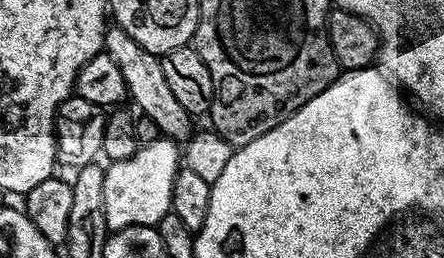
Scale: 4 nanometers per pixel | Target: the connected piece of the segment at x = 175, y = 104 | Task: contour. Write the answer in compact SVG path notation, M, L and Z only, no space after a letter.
M117 25L107 28L107 36L103 42L105 53L117 61L121 73L125 77L127 93L130 102L135 102L143 110L143 115L156 127L160 136L176 141L187 141L193 134L193 116L181 106L181 101L169 89L169 84L165 82L165 69L161 69L160 56L154 55L152 51L146 51L125 29Z

